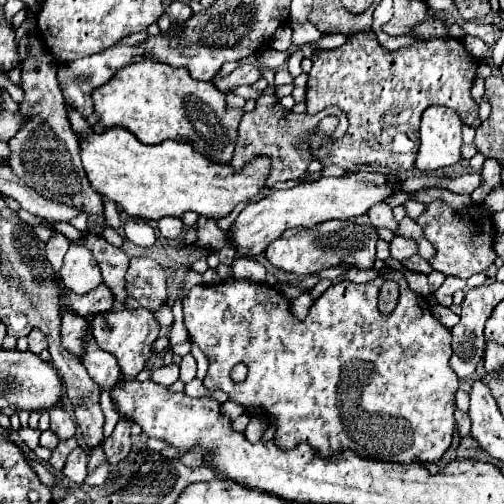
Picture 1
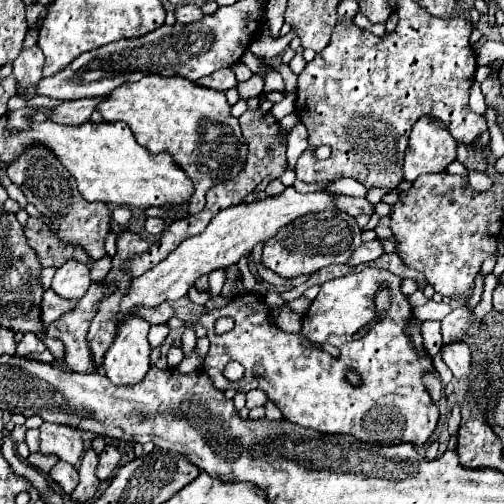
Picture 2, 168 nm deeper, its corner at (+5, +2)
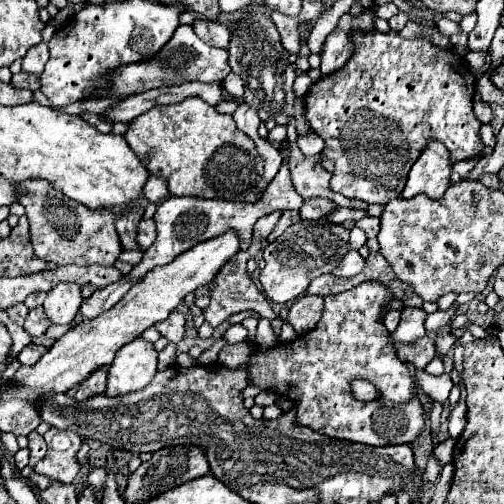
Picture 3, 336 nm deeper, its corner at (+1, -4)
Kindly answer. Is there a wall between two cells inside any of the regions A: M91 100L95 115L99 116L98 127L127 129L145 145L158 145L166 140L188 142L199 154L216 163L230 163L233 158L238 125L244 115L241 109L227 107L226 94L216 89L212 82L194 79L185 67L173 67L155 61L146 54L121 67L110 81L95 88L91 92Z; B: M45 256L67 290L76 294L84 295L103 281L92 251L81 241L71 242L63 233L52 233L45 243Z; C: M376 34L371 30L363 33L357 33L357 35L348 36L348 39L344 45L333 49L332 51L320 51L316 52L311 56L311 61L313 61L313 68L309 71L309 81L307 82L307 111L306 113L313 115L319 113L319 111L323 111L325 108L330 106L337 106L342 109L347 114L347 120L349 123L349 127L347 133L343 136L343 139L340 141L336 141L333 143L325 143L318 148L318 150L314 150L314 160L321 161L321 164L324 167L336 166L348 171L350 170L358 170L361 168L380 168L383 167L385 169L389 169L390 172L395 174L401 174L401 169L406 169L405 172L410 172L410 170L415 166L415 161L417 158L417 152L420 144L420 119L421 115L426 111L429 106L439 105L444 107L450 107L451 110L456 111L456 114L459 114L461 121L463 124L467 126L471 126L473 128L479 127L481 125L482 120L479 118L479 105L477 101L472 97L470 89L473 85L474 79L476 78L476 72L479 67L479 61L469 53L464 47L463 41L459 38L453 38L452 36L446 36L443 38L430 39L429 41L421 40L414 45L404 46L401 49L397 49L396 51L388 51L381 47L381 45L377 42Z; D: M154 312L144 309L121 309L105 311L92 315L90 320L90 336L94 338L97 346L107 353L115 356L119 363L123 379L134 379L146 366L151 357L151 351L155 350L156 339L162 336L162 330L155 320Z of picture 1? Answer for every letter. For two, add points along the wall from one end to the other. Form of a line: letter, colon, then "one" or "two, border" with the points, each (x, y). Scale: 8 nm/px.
A: one
B: two, border (71, 242), (63, 255), (62, 263), (57, 272)
C: one
D: one

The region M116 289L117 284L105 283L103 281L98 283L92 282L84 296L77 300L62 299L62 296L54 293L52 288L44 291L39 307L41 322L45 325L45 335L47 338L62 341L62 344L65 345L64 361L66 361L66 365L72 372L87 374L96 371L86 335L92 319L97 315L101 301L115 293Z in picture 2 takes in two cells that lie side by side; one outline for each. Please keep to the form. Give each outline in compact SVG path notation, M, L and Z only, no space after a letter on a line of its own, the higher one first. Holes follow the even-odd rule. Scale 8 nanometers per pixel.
M103 281L98 283L92 282L84 296L82 296L81 299L77 299L74 309L71 309L69 313L62 314L54 323L45 326L45 335L47 338L62 341L62 344L65 345L64 361L66 361L66 365L68 365L72 372L87 374L96 371L92 354L90 354L90 346L86 340L86 335L92 319L97 315L101 301L109 295L112 295L112 293L115 293L116 289L117 284L105 283Z
M46 289L42 295L40 307L41 322L47 326L58 320L64 313L69 313L76 306L77 300L62 299L53 289Z

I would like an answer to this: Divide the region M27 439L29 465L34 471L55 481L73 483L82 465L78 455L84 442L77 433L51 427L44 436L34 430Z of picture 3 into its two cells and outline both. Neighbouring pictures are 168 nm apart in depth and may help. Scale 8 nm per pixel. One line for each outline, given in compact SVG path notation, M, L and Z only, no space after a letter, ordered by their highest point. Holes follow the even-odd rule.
M51 427L44 433L47 451L44 458L33 466L34 471L55 481L73 483L81 463L78 460L83 440L72 430Z
M36 430L29 433L29 435L27 435L27 439L29 441L27 446L30 449L29 465L34 466L44 458L47 451L47 445L44 440L44 436Z

